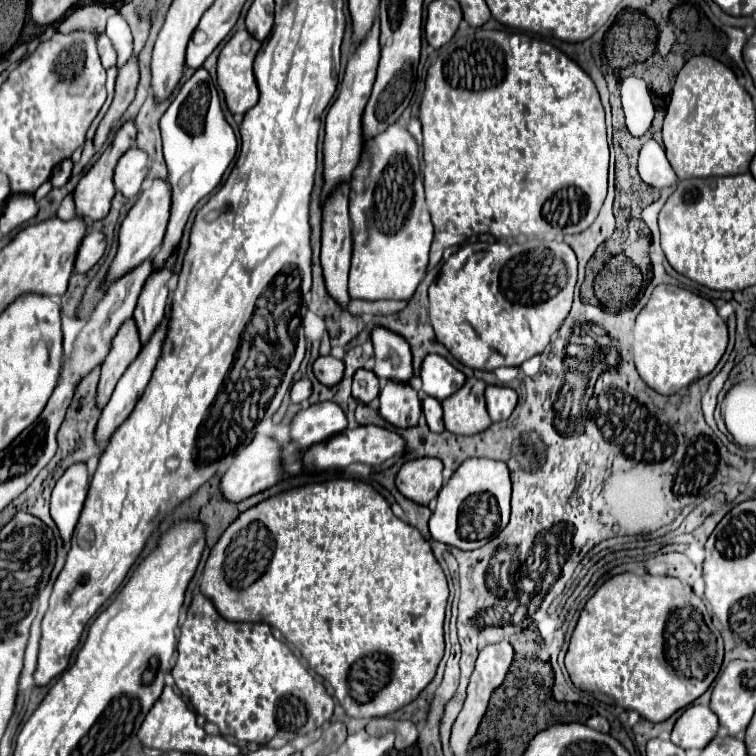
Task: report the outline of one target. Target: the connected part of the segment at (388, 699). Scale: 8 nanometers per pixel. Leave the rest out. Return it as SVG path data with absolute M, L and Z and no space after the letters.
M327 480L319 484L305 484L277 496L271 496L257 506L239 514L239 518L223 532L219 542L213 546L203 578L201 578L201 594L213 600L215 608L223 618L231 622L267 622L269 626L281 630L287 642L293 642L303 658L307 658L311 670L323 676L333 688L335 698L345 708L345 712L353 718L375 718L397 712L399 708L413 702L419 692L433 680L435 670L443 658L445 640L443 640L443 620L445 620L445 604L447 604L447 580L445 574L435 560L429 544L423 540L417 528L401 522L385 502L385 498L375 492L373 486L359 480Z

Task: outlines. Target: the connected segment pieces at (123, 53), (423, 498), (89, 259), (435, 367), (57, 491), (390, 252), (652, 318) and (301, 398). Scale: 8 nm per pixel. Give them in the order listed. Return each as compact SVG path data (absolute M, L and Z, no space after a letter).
M121 14L111 16L107 22L105 34L109 36L109 40L113 42L113 46L117 50L117 56L119 56L117 66L121 68L133 56L133 36L131 36L131 30L129 30L125 18Z
M437 458L409 460L401 466L395 484L405 498L427 506L443 486L441 470L443 462Z
M89 232L79 248L79 256L75 260L75 272L89 272L105 254L107 242L103 232Z
M429 354L421 364L421 380L423 392L427 396L445 400L447 396L451 396L451 392L461 388L465 374L459 372L455 366L451 366L443 356Z
M73 464L57 480L51 496L51 516L61 532L61 538L71 540L73 528L83 510L89 488L89 470L87 464Z
M397 122L369 138L351 174L353 252L347 292L359 300L409 300L425 276L433 224L423 196L419 146Z
M657 286L633 330L633 360L639 376L659 394L677 394L683 386L707 376L725 354L727 324L707 298L679 286Z
M301 378L301 380L293 382L293 386L291 386L291 402L295 402L295 404L307 402L309 396L311 396L311 380Z

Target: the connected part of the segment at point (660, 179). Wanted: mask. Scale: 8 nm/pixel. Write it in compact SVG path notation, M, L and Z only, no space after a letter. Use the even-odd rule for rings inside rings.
M647 140L639 154L639 176L645 184L661 190L677 184L677 176L663 152L663 148L655 140Z

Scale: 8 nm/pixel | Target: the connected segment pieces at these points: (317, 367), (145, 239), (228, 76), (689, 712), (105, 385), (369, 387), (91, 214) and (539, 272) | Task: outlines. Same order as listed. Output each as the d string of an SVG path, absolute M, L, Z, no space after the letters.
M319 356L313 364L313 372L321 384L335 386L343 378L345 364L343 364L343 360L339 360L335 356Z
M153 180L151 186L141 192L139 202L133 204L133 208L129 210L129 214L125 216L121 224L119 250L109 270L109 282L113 282L115 276L123 276L123 272L131 270L135 264L141 264L145 258L153 256L161 248L167 222L169 222L169 214L171 214L171 186L167 180Z
M237 30L233 34L233 38L225 44L225 48L219 54L219 60L217 60L217 80L219 80L219 86L221 86L221 90L225 94L227 108L233 114L245 114L259 100L259 88L257 88L257 82L255 82L255 76L253 76L253 64L255 54L257 54L257 50L260 48L261 42L257 42L247 30Z
M687 706L681 718L675 722L671 732L671 742L681 748L699 748L703 750L717 734L719 720L709 706Z
M129 318L119 326L117 334L111 340L111 350L103 360L101 380L99 380L99 408L103 408L109 402L117 380L127 370L127 364L131 364L131 360L139 354L139 348L141 348L141 340L139 340L137 324L133 318Z
M369 370L355 372L353 396L363 404L369 404L371 400L375 400L379 396L379 378L375 376L375 372L369 372Z
M127 120L123 122L123 126L115 132L115 138L113 142L109 144L109 148L101 154L101 158L87 170L87 174L79 180L77 188L75 188L75 206L77 206L77 214L83 216L83 218L89 218L89 220L101 220L107 216L109 212L109 206L111 206L111 200L115 196L115 186L113 186L113 170L115 170L115 164L119 162L119 158L131 148L133 140L135 140L135 134L137 134L137 128L135 128L135 122L133 120Z
M527 240L523 244L487 244L487 242L477 242L477 244L469 244L463 246L459 252L455 252L443 266L441 272L437 276L437 280L431 284L429 288L429 314L431 314L431 326L437 334L437 340L465 366L475 368L475 370L495 370L501 366L521 366L525 360L529 360L531 356L535 356L535 352L543 352L547 348L547 344L551 342L551 336L559 330L559 326L563 324L563 320L567 318L571 304L573 304L573 290L575 290L575 282L577 282L577 258L573 254L573 250L567 244L559 244L553 242L553 254L551 254L551 244L547 246L543 240Z

